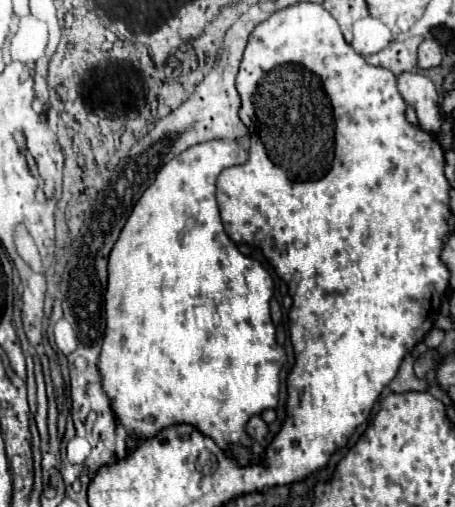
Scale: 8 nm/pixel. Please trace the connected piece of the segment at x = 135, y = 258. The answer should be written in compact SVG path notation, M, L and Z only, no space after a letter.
M214 139L200 145L194 145L186 151L182 151L178 157L168 161L156 175L156 181L144 191L140 201L136 203L132 215L128 217L112 253L108 259L108 289L106 289L106 333L102 343L102 353L98 359L98 369L102 375L102 387L106 395L112 399L112 409L116 413L116 419L124 425L124 429L132 435L140 437L152 437L160 429L174 425L174 423L190 423L196 429L200 429L204 435L212 437L220 447L228 447L228 443L242 443L248 445L250 439L244 431L246 421L252 415L262 413L264 409L274 409L278 405L278 389L280 389L280 369L286 359L284 349L276 343L276 331L274 323L270 319L270 297L274 291L274 283L270 273L256 261L238 251L238 247L230 241L226 235L218 205L216 205L216 179L222 173L222 169L232 165L242 165L248 159L248 151L240 147L238 141L230 139Z

